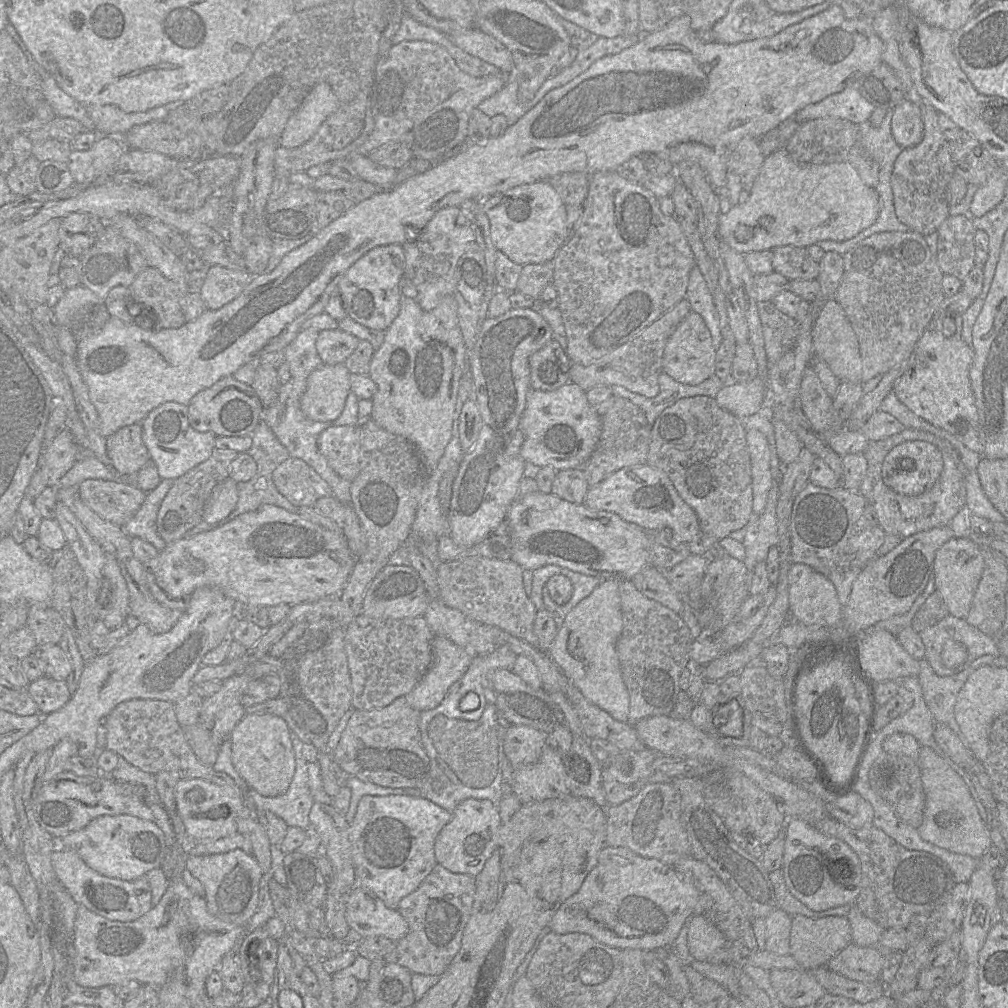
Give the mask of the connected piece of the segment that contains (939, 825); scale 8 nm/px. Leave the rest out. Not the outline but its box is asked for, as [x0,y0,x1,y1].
[917,747,992,860]

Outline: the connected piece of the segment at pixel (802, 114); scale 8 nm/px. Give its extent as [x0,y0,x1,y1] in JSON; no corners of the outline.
[795,81,875,125]

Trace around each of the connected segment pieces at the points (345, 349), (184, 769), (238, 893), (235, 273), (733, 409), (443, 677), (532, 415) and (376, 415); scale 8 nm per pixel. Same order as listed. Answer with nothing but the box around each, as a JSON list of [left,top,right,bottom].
[[316,329,360,365],[105,699,240,791],[185,849,263,927],[198,265,252,310],[714,376,765,419],[405,635,472,712],[520,381,601,470],[368,293,467,476]]

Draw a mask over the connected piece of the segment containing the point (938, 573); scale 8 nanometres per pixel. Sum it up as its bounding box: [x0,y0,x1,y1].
[933,538,984,618]

